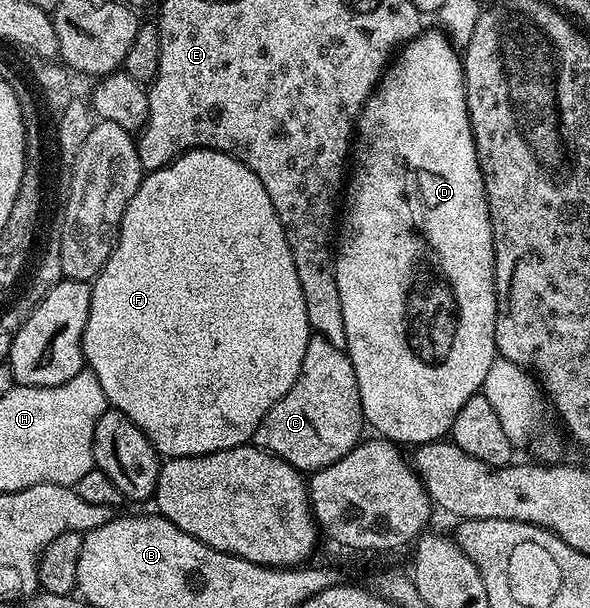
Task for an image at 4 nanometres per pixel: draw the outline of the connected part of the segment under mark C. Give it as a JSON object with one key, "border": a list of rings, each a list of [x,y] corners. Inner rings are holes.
{"border":[[[313,335],[306,343],[302,371],[294,387],[266,411],[262,423],[252,432],[252,441],[256,448],[273,453],[301,473],[311,475],[317,469],[330,467],[330,463],[338,463],[342,455],[350,455],[365,436],[364,429],[358,379],[347,352],[334,347],[330,339]]]}

